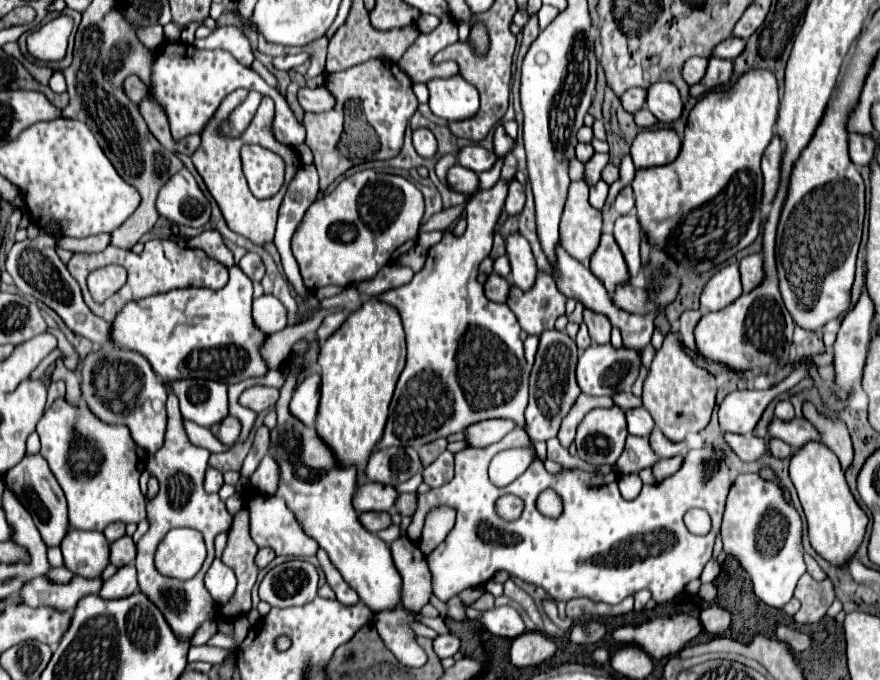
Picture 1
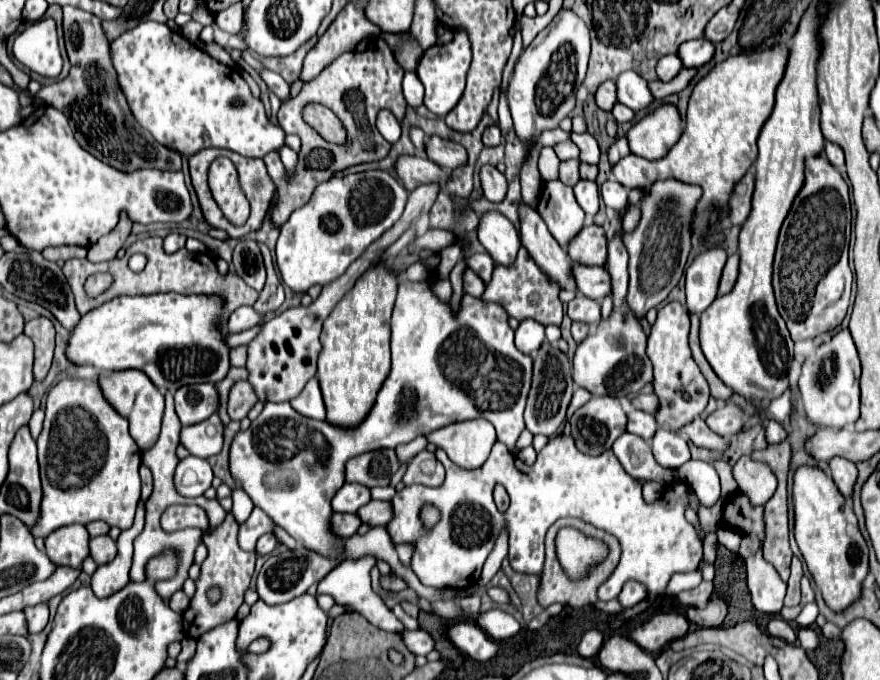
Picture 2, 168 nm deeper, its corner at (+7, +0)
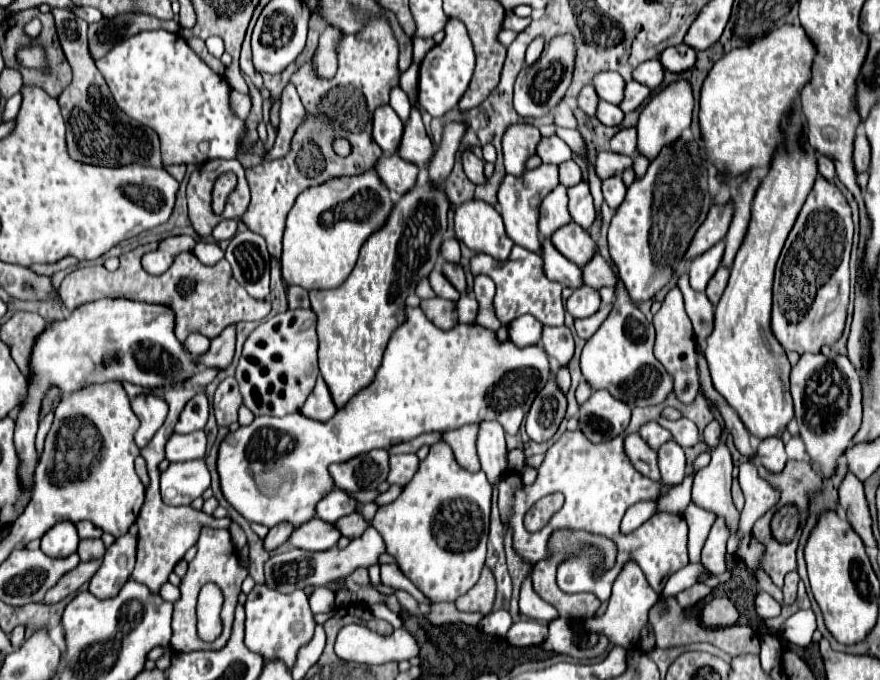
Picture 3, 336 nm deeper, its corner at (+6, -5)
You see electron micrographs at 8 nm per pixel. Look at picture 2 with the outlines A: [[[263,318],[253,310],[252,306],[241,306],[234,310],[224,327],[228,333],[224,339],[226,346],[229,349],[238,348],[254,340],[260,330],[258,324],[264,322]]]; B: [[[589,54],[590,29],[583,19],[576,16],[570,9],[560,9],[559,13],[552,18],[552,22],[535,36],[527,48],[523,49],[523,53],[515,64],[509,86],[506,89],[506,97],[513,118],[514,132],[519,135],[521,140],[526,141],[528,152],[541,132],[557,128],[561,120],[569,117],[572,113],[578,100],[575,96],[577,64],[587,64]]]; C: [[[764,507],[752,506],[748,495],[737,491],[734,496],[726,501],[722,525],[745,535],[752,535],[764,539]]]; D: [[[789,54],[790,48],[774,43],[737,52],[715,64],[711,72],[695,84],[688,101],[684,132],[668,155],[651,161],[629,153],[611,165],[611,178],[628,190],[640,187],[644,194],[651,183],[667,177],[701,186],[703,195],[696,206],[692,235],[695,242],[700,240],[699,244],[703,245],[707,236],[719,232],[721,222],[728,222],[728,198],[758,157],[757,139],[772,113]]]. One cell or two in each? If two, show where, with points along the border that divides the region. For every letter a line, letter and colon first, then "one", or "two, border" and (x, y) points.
A: two, border (257, 325), (242, 331), (228, 334)
B: one
C: one
D: one

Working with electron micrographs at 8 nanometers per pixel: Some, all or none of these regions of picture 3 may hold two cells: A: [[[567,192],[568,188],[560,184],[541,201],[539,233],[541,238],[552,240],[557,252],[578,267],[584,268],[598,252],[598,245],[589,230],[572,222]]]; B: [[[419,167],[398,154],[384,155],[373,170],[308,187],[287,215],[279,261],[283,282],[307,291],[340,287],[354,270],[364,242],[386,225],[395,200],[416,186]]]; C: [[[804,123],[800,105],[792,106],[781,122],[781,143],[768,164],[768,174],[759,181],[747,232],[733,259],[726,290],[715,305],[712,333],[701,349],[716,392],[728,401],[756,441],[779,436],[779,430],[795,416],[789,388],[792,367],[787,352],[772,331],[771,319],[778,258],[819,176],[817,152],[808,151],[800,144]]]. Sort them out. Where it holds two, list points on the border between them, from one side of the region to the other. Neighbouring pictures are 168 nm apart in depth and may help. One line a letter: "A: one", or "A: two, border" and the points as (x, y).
A: two, border (571, 222), (561, 225), (551, 235), (551, 238)
B: two, border (374, 169), (381, 182), (395, 199)
C: one

